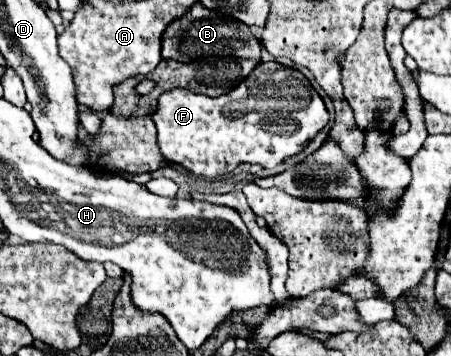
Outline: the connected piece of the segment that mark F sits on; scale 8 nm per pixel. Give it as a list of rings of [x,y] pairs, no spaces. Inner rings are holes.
[[[259,62],[249,74],[249,78],[245,78],[239,86],[235,86],[231,92],[219,98],[193,94],[191,90],[183,90],[183,88],[171,88],[159,96],[157,108],[149,116],[157,126],[157,146],[161,156],[169,164],[181,166],[187,172],[209,180],[217,180],[231,174],[243,162],[261,164],[263,168],[275,168],[285,158],[295,156],[303,148],[307,148],[307,144],[315,138],[315,134],[329,122],[329,112],[325,110],[325,104],[321,96],[315,92],[315,88],[305,82],[305,76],[299,70],[287,68],[279,62]],[[261,92],[271,92],[271,96],[273,92],[311,92],[311,98],[305,100],[311,104],[305,106],[303,110],[275,110],[265,104],[273,100],[267,100],[269,96]]]

